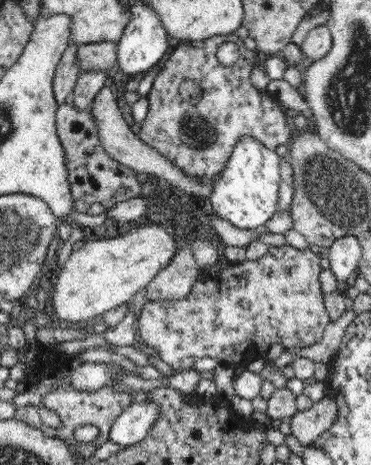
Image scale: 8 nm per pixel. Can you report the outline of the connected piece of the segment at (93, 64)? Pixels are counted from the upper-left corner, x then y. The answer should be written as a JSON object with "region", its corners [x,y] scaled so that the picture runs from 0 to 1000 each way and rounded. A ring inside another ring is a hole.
{"region":[[[313,90],[229,95],[208,101],[208,129],[216,159],[286,157],[302,159],[315,140]]]}

